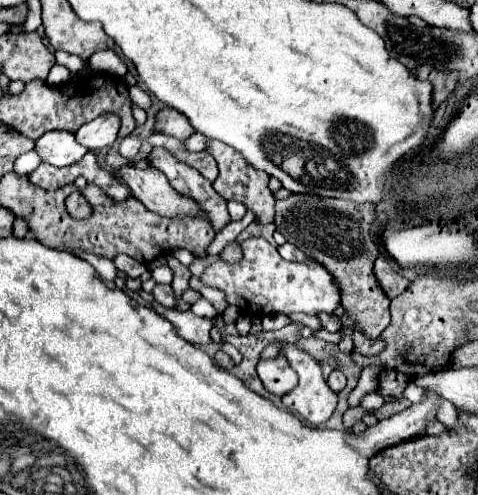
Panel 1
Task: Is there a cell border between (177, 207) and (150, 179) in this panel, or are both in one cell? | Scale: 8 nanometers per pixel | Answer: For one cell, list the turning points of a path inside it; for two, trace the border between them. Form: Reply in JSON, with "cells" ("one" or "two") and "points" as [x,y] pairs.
{"cells":"one","points":[[162,191]]}

